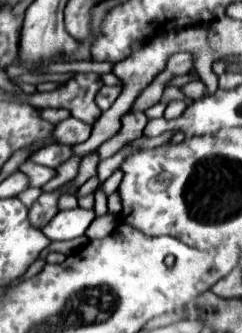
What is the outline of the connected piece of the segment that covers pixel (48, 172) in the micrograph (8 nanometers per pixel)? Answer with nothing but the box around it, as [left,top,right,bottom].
[20,163,56,187]

